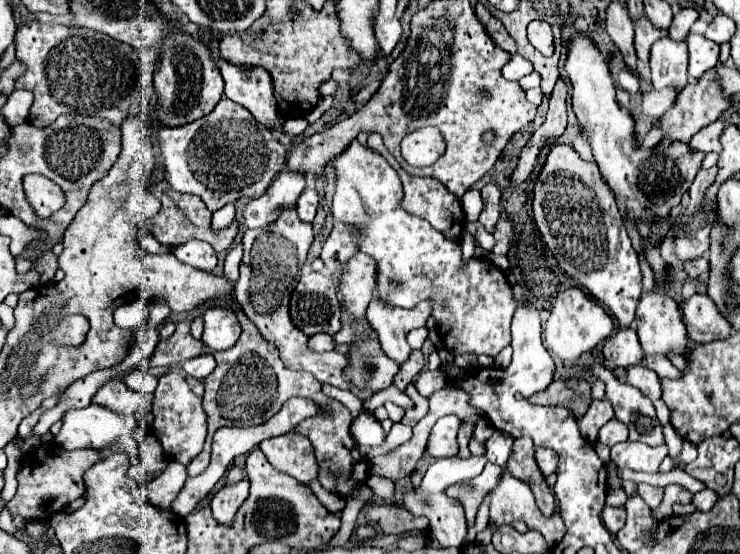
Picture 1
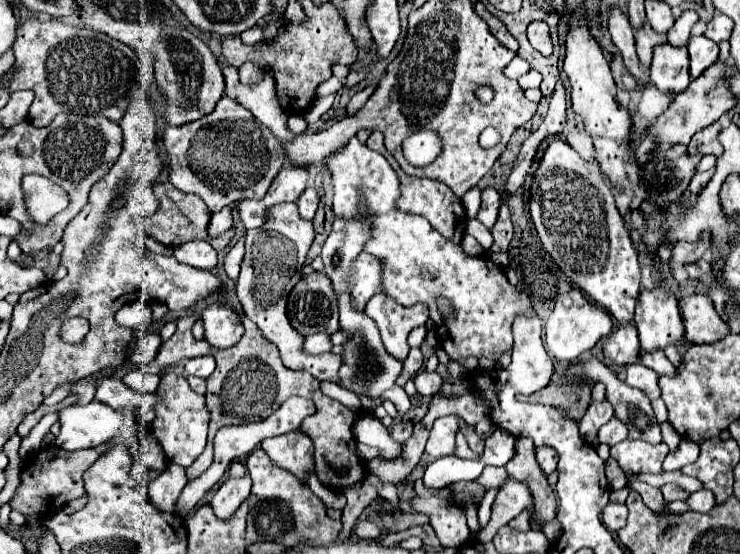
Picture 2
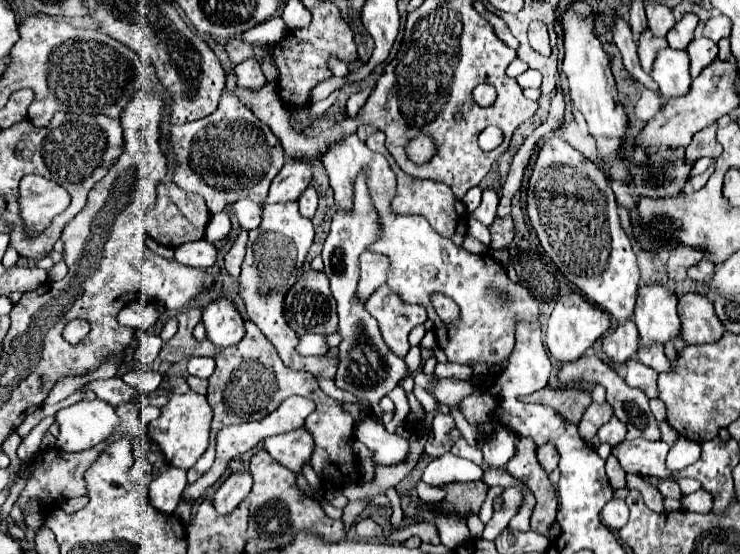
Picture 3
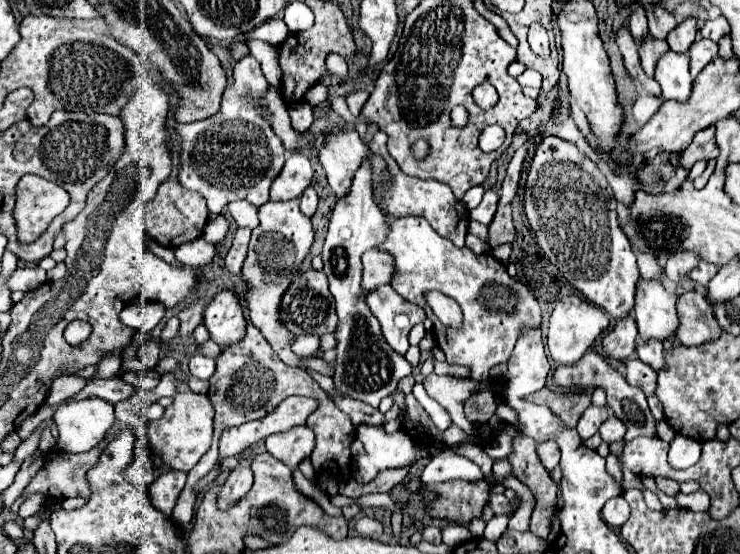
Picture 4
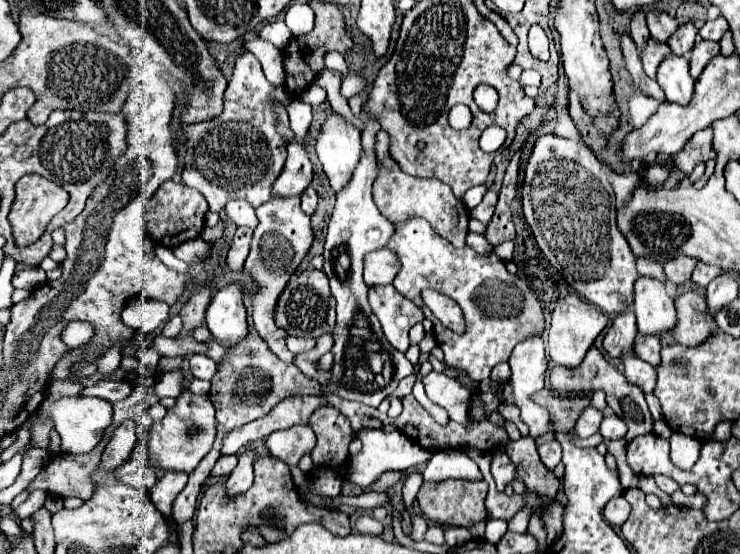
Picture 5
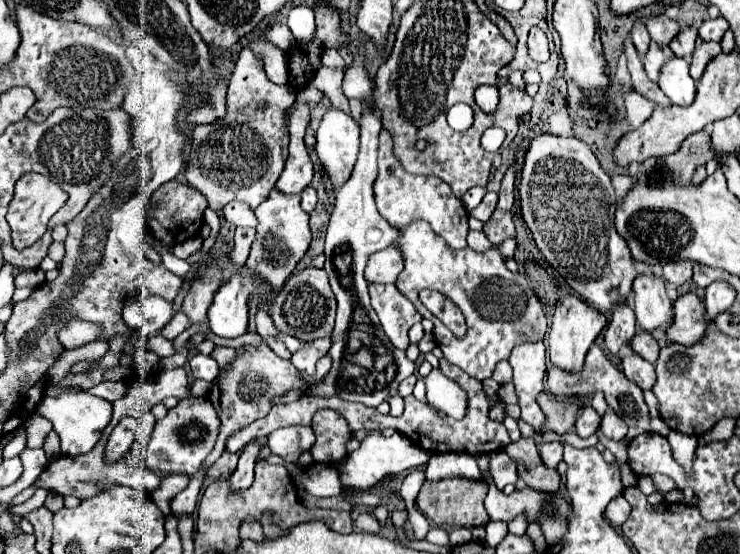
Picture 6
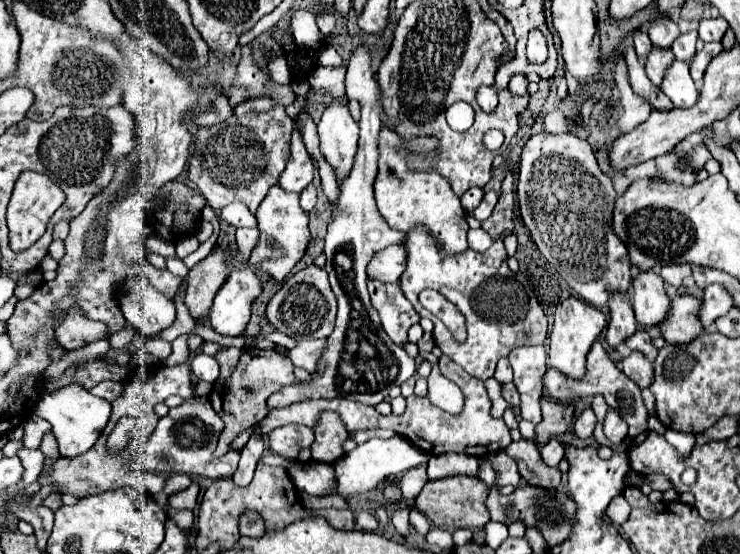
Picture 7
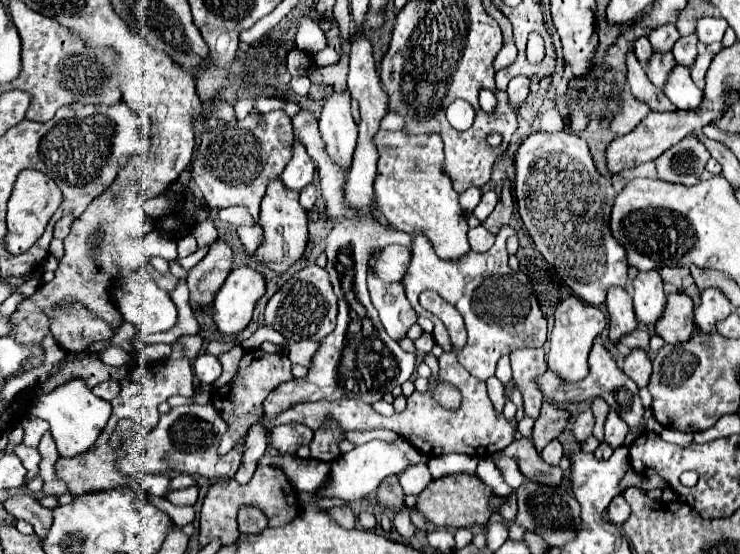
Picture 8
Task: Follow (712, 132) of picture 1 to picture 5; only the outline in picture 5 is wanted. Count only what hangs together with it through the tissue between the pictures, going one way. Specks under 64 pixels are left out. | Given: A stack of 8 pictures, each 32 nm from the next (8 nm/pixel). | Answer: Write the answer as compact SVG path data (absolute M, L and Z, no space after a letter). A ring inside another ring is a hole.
M704 128L696 132L688 144L668 160L672 160L672 164L684 172L684 178L688 178L698 162L708 162L710 158L716 158L716 152L712 148L712 128Z

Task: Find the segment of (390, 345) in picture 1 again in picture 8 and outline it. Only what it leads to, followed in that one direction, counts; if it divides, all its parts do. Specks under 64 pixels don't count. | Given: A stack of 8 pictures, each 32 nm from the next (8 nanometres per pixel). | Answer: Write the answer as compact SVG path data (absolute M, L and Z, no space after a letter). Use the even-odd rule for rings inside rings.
M380 250L372 252L372 260L368 262L368 290L374 308L380 312L382 326L386 328L388 336L394 340L400 340L408 328L416 322L416 312L410 306L404 286L402 284L392 284L386 288L386 284L372 272L372 264L380 256Z

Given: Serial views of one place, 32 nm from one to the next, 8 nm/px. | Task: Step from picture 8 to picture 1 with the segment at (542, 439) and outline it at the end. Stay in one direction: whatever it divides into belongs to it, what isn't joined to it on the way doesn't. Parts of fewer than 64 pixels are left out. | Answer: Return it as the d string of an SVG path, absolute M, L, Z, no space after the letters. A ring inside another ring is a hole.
M556 380L546 390L534 394L534 402L536 404L550 404L550 406L564 404L566 408L572 410L574 418L582 418L584 412L588 410L588 406L590 406L590 384L584 382L584 380Z

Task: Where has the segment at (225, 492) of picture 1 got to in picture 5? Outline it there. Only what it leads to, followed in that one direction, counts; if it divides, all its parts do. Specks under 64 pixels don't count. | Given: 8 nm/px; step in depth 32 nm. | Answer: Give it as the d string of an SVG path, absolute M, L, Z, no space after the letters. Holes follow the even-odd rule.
M250 446L238 460L238 466L234 468L234 472L228 476L226 480L226 492L228 496L238 496L242 492L246 492L252 486L254 480L254 458L256 458L256 450Z

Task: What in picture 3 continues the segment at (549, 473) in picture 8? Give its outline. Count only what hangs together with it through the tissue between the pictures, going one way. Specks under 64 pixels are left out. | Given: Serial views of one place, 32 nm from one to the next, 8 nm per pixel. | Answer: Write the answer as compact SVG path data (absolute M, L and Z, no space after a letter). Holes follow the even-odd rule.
M518 436L516 438L516 454L508 460L508 472L526 484L536 496L536 506L532 512L530 530L548 536L552 522L558 512L558 496L556 488L548 480L548 474L540 466L536 458L536 444L532 438Z

